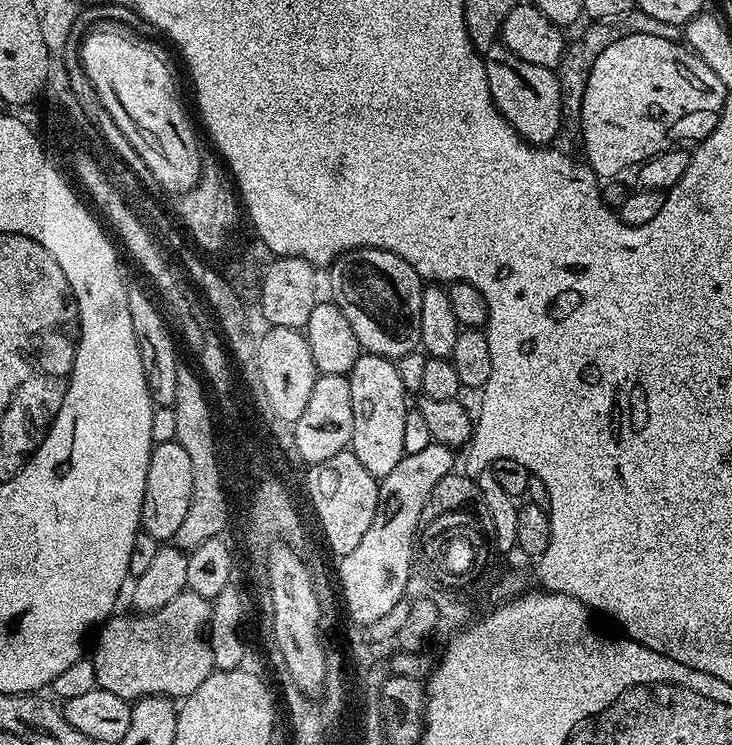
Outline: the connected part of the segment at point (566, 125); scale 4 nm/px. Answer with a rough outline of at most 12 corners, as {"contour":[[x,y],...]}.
{"contour":[[639,10],[589,23],[560,59],[565,133],[580,131],[582,98],[598,54],[618,38],[679,41],[679,24]]}

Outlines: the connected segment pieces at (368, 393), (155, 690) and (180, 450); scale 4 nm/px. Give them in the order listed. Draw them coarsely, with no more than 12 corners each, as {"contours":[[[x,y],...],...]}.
{"contours":[[[360,355],[347,377],[350,450],[372,476],[405,456],[410,393],[395,363]],[[210,601],[103,621],[96,687],[183,698],[214,671]],[[155,445],[141,529],[172,542],[193,492],[186,449]]]}

